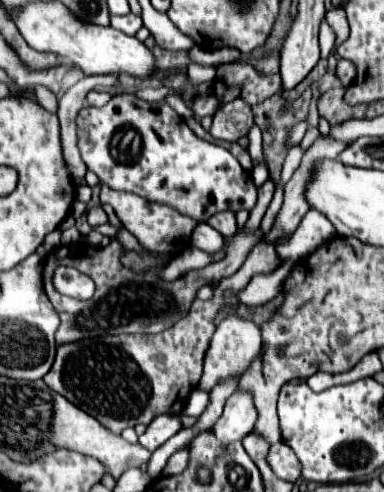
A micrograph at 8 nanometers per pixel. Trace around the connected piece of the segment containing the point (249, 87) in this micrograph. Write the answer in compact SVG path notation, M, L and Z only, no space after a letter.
M226 63L218 67L218 77L230 85L242 87L242 99L250 105L258 105L274 93L282 91L282 81L274 81L272 75L258 75L248 63Z

